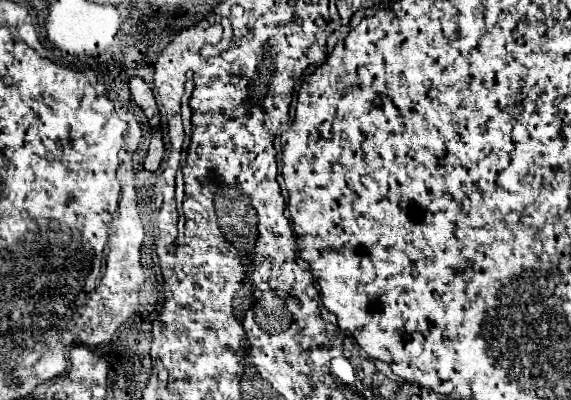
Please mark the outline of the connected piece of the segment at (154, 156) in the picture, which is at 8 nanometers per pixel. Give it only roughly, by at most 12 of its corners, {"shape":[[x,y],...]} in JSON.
{"shape":[[154,130],[152,144],[144,158],[144,168],[158,170],[164,156],[164,142]]}

